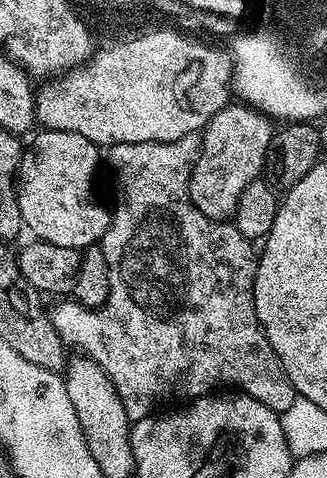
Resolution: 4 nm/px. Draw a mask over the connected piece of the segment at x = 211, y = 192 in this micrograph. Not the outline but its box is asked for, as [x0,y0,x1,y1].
[190,101,276,220]

